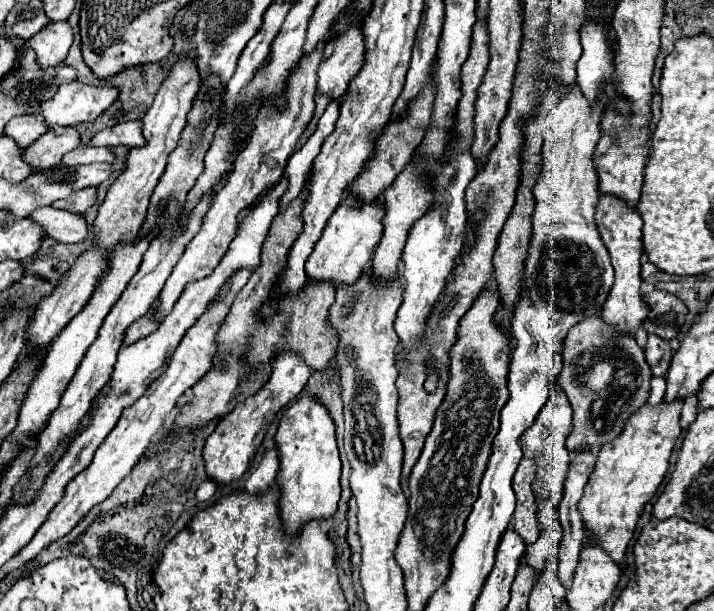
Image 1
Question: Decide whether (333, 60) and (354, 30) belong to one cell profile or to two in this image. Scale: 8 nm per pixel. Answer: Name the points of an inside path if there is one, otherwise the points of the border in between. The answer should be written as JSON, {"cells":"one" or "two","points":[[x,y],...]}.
{"cells":"one","points":[[347,46]]}

